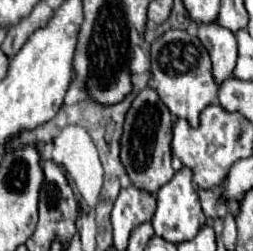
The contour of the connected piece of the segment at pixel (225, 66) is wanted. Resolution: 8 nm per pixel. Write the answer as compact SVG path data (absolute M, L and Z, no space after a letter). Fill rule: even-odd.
M199 23L197 37L205 45L205 49L211 55L213 61L213 77L217 83L225 81L233 75L235 61L237 61L237 43L235 35L227 31L225 27L219 27L219 23Z

